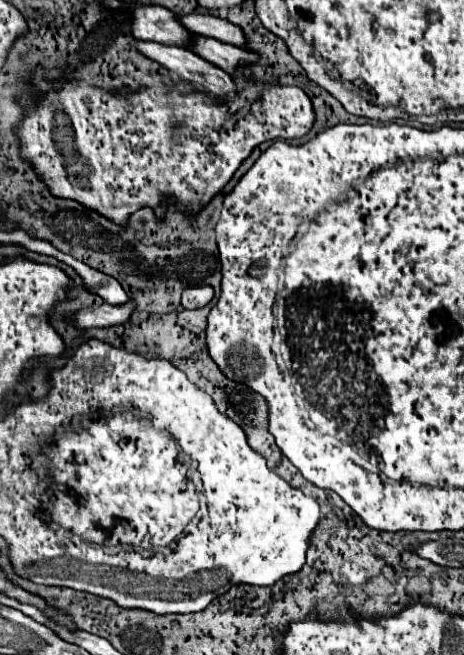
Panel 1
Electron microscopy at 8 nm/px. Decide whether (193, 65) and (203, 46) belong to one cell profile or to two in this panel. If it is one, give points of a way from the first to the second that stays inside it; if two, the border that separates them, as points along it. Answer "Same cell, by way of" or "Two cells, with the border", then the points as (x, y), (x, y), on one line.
Two cells, with the border (186, 47), (190, 52), (196, 53), (205, 61), (211, 62), (214, 66), (218, 66), (218, 68), (231, 74)

